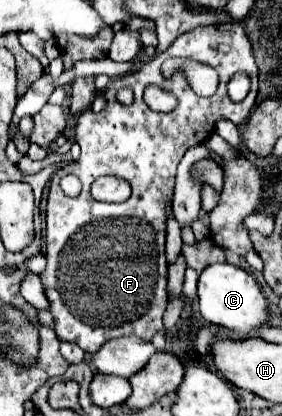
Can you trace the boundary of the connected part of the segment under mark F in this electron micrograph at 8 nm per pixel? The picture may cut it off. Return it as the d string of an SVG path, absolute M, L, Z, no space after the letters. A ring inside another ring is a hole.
M199 25L175 39L167 51L153 57L139 71L109 83L103 95L107 97L107 107L101 113L87 109L77 119L75 141L81 147L81 157L69 167L55 171L51 177L45 227L47 267L39 275L55 321L55 335L59 341L77 343L87 353L95 353L99 345L109 339L137 335L145 341L153 341L155 333L167 333L163 325L163 313L169 303L165 203L173 195L177 165L185 151L203 143L213 133L219 117L241 125L253 111L257 97L257 65L251 53L251 41L241 25ZM171 57L193 59L213 67L219 73L215 95L195 95L183 71L165 79L161 63ZM237 71L245 71L251 79L249 95L241 103L233 103L227 95L227 83ZM149 85L157 85L175 95L177 107L169 113L151 111L143 99L143 91ZM123 87L133 91L131 105L117 101L117 91ZM107 173L123 177L131 185L131 199L123 203L101 203L91 197L91 183ZM65 175L77 175L83 183L83 191L77 199L63 193L59 181Z

